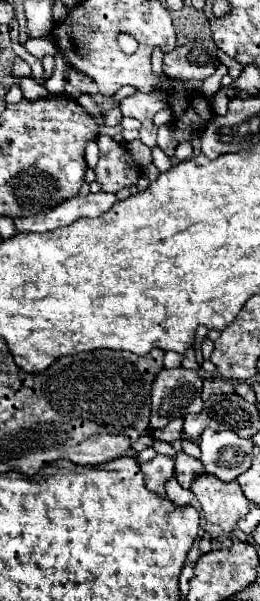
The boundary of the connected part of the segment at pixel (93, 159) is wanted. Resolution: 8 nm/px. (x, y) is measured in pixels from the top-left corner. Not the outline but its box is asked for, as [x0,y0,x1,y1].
[85,142,99,168]

